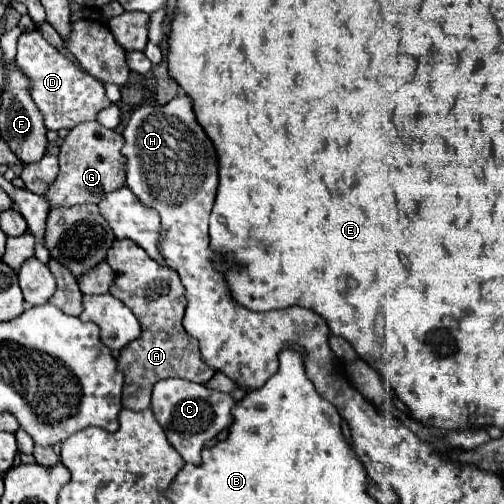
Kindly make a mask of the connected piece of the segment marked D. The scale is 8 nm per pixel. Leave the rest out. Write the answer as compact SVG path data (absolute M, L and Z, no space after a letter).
M40 31L22 33L18 39L18 55L16 63L22 71L32 79L30 95L38 109L44 115L44 123L52 131L60 131L64 127L72 129L78 123L94 121L96 113L110 105L110 99L104 93L104 85L94 79L92 75L80 71L72 61L68 61L62 53L58 53L42 35Z

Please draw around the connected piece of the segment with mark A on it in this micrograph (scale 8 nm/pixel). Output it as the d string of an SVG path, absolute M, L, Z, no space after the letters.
M128 239L112 241L106 263L116 273L116 279L110 287L112 297L128 305L142 327L140 337L126 345L118 355L118 369L124 373L122 407L132 411L148 409L152 387L160 379L180 377L194 383L208 381L208 377L214 375L214 369L210 369L202 361L198 341L190 337L182 327L186 299L178 275L170 267L152 261L148 253L144 253L144 249L140 249L134 241Z

